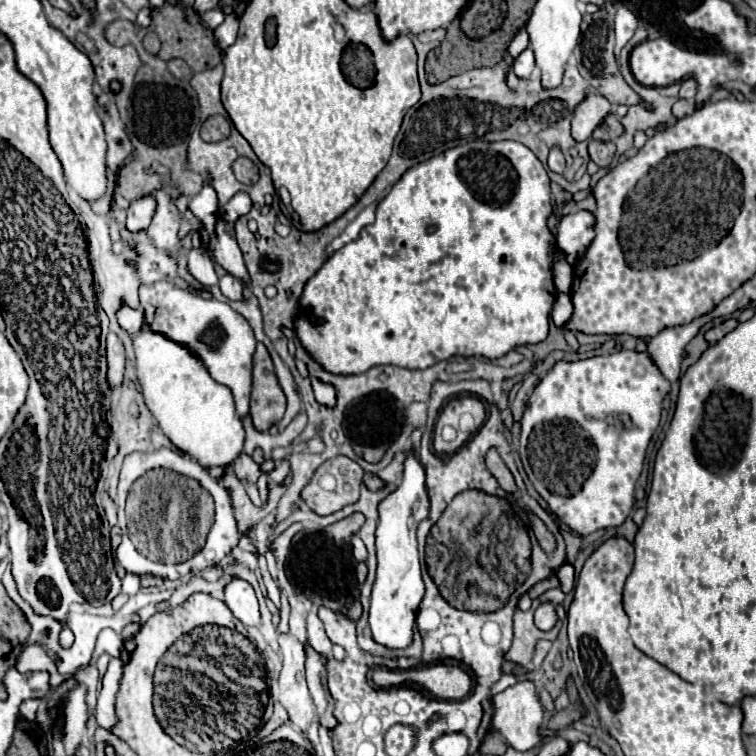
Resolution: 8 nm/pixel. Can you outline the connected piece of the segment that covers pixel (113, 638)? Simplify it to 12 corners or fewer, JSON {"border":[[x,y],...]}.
{"border":[[112,629],[98,636],[90,663],[103,653],[120,656],[124,642]]}

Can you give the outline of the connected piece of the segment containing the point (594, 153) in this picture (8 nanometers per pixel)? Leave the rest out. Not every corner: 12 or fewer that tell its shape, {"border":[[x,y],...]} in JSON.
{"border":[[589,140],[589,156],[609,166],[615,150],[607,142]]}

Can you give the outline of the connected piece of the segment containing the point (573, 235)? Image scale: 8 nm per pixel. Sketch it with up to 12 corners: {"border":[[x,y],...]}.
{"border":[[591,212],[563,216],[557,248],[575,266],[593,242]]}

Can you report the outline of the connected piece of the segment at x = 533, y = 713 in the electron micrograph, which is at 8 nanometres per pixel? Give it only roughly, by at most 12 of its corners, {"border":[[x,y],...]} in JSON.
{"border":[[531,680],[493,696],[491,728],[527,752],[543,742]]}

